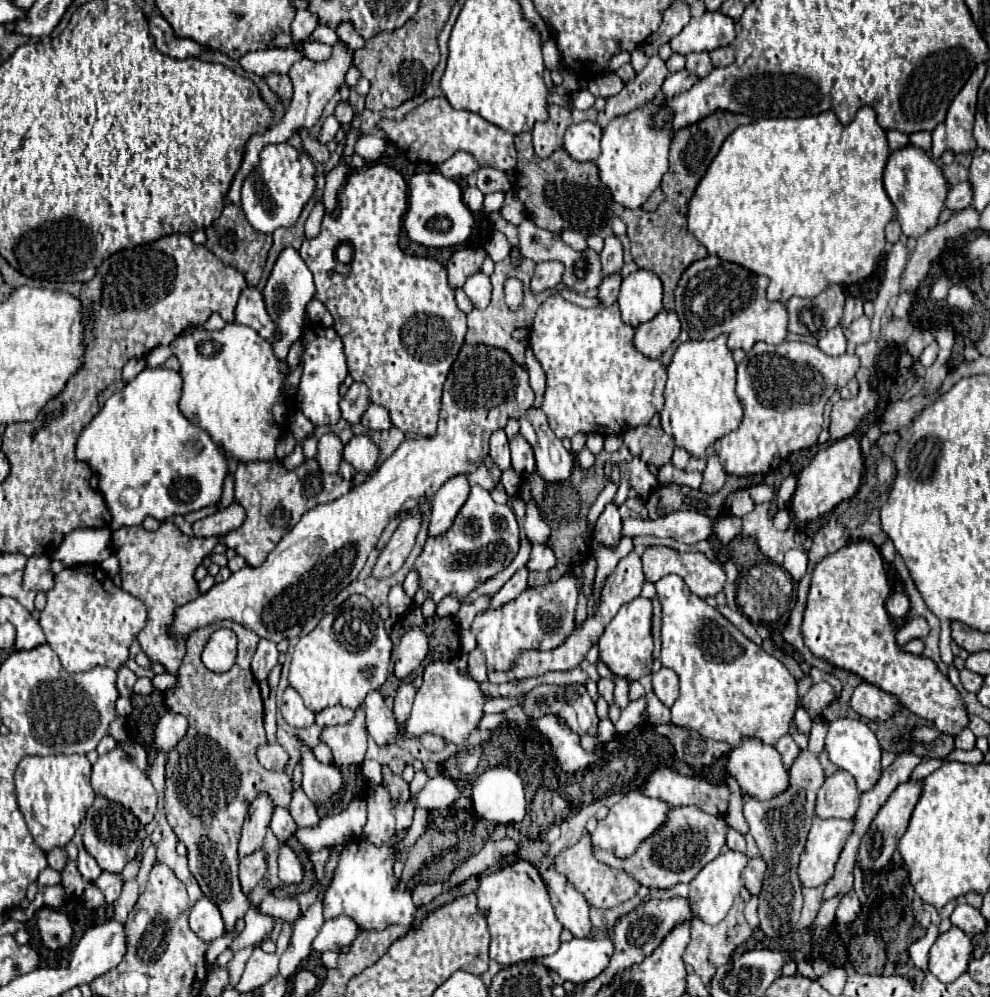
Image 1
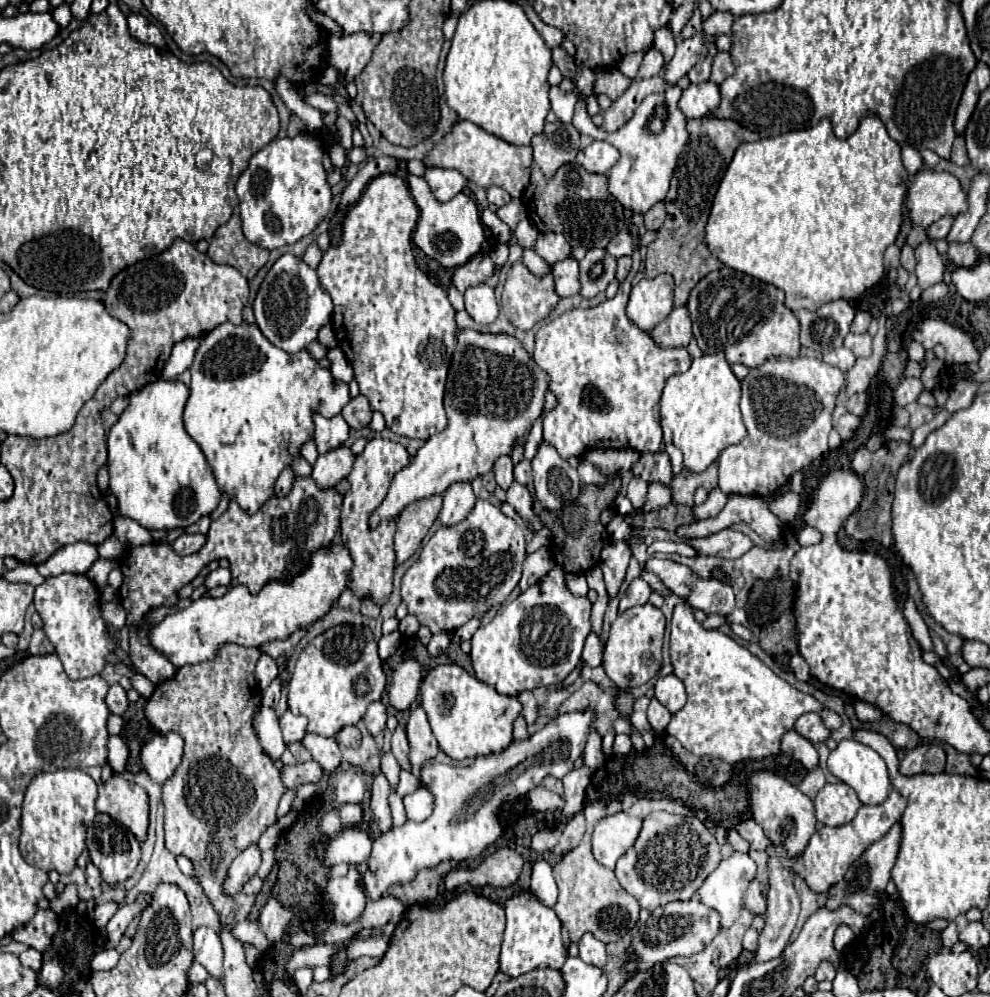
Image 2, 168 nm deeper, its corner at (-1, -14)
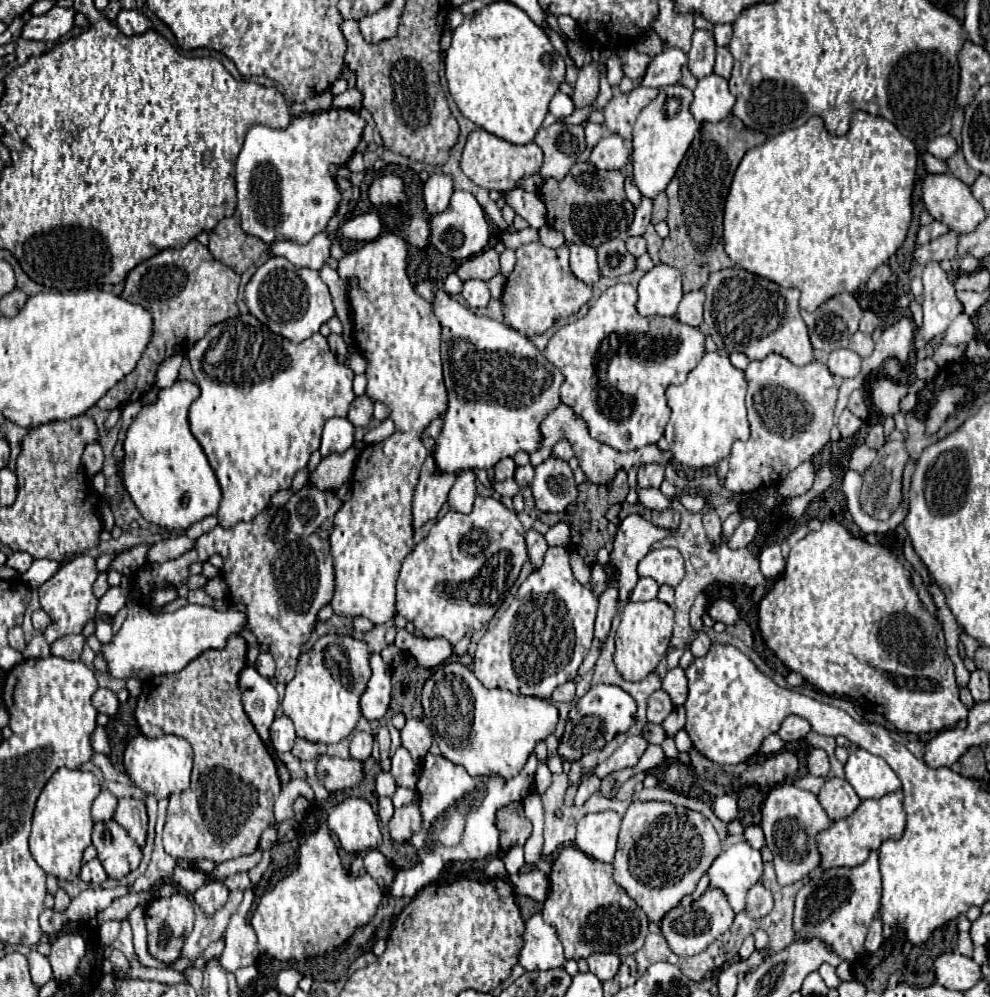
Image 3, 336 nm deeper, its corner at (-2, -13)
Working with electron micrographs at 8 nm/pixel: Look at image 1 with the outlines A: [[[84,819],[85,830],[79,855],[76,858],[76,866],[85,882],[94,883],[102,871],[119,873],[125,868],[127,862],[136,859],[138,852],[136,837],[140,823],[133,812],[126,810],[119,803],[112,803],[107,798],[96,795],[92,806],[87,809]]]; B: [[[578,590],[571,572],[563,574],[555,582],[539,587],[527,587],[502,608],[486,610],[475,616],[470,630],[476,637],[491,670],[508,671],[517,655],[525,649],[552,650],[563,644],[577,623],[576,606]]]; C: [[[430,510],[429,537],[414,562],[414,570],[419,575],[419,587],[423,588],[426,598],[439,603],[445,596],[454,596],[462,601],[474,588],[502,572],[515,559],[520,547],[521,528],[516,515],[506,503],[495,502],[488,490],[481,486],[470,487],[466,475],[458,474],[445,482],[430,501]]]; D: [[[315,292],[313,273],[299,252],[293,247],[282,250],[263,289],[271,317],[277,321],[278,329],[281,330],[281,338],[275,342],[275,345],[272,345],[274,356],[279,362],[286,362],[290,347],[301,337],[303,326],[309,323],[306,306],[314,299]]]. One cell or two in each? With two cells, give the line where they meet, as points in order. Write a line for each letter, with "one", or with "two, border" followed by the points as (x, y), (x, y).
A: two, border (81, 846), (92, 856), (102, 870)
B: one
C: two, border (470, 487), (467, 499), (458, 510), (452, 524), (437, 537), (429, 537)
D: one

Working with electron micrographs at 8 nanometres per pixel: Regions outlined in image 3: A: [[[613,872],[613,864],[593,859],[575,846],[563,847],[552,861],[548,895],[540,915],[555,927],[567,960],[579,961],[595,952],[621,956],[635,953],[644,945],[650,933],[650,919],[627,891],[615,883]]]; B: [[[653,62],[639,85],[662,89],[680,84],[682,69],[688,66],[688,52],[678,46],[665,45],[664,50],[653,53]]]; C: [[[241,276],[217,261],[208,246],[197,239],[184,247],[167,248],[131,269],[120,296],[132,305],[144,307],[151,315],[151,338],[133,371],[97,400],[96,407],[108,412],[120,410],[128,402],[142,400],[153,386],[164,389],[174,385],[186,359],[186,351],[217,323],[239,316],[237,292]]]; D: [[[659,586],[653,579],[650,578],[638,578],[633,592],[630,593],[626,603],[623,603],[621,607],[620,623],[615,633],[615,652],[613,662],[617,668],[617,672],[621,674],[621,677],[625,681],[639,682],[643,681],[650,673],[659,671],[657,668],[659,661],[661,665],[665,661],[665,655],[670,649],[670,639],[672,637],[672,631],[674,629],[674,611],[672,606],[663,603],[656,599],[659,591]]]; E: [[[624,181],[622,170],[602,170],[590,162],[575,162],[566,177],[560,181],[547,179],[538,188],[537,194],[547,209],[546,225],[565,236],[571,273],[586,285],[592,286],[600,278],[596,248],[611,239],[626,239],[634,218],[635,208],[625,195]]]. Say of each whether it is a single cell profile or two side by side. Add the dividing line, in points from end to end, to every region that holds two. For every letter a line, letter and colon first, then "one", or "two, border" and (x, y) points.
A: one
B: one
C: two, border (185, 354), (175, 352), (157, 368), (155, 385)
D: two, border (655, 599), (650, 598), (642, 601), (628, 600)
E: two, border (568, 244), (584, 243), (595, 248)

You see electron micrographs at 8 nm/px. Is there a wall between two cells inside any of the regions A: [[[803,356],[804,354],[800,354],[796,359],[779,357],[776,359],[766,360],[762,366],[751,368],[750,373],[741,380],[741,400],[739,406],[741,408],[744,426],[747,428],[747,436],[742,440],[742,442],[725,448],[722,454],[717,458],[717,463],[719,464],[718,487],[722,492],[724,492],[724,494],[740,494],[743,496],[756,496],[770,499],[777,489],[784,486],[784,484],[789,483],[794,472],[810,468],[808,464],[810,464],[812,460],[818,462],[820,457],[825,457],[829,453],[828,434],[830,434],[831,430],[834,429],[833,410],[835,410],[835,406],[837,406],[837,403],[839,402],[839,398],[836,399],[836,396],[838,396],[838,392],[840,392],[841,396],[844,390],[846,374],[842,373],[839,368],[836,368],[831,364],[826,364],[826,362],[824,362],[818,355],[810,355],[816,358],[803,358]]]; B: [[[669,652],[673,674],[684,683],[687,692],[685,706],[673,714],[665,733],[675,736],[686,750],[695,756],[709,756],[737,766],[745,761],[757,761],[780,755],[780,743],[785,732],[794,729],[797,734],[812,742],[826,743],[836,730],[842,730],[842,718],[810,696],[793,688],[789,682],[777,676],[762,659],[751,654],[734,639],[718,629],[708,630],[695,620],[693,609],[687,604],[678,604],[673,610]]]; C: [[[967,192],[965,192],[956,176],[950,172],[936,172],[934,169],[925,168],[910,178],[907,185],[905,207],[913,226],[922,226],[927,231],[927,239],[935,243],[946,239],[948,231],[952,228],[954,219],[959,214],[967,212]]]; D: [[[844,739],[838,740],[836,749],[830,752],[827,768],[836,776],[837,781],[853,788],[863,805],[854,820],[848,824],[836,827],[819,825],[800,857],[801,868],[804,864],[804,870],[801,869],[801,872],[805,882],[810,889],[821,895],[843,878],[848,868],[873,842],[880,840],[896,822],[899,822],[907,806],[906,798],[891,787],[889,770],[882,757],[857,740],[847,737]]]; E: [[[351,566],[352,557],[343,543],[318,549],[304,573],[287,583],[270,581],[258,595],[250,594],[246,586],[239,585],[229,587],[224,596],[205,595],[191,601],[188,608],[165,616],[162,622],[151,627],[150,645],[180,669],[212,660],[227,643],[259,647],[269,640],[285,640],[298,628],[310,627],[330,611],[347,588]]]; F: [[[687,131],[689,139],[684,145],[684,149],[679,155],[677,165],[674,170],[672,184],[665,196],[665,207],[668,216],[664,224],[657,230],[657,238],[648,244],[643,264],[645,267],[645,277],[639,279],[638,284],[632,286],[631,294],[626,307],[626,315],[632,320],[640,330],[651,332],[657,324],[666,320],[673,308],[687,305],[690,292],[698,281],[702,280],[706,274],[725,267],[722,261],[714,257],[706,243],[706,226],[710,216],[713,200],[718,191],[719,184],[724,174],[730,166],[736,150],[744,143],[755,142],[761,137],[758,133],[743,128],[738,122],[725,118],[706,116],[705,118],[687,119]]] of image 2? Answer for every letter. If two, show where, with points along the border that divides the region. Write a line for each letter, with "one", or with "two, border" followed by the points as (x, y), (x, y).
A: one
B: two, border (794, 728), (793, 724), (804, 713), (813, 711), (832, 733)
C: two, border (954, 218), (951, 215), (943, 215), (926, 229)
D: two, border (892, 788), (880, 803), (874, 805), (865, 803), (863, 805)
E: one
F: two, border (645, 277), (665, 272), (671, 275), (674, 281), (674, 307)

